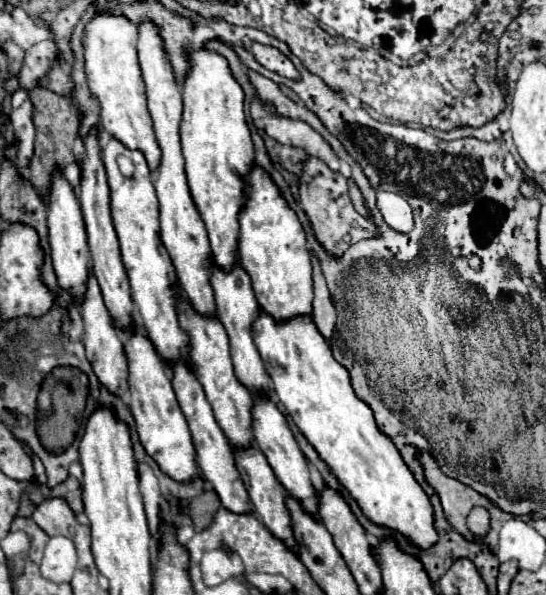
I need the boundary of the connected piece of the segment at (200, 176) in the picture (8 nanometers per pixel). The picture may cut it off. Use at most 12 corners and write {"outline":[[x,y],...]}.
{"outline":[[190,51],[180,123],[192,199],[228,271],[254,145],[226,57]]}

